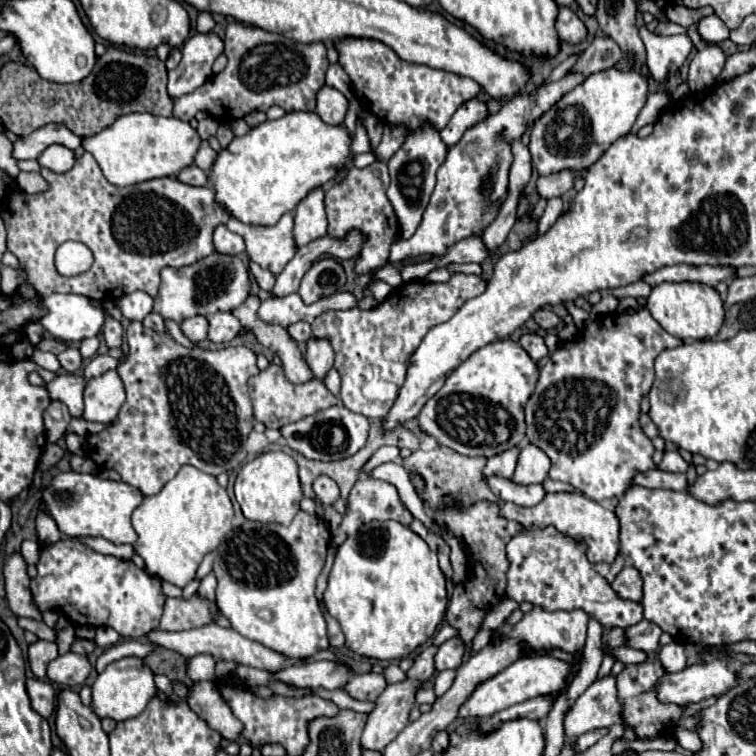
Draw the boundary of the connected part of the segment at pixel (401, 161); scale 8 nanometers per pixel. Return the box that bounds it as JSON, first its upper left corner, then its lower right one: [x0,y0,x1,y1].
[387,123,447,239]

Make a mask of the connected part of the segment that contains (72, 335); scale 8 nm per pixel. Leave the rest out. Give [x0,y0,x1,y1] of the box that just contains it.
[39,293,105,343]

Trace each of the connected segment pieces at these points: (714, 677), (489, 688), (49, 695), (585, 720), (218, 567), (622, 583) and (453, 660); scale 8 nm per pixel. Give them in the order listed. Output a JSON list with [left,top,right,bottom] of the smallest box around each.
[[657,657,737,703],[459,653,573,719],[27,679,55,717],[565,675,623,739],[213,511,331,659],[611,565,643,601],[435,637,465,671]]

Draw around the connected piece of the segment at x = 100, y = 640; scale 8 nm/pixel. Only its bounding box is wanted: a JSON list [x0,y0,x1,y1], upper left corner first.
[93,627,119,649]

